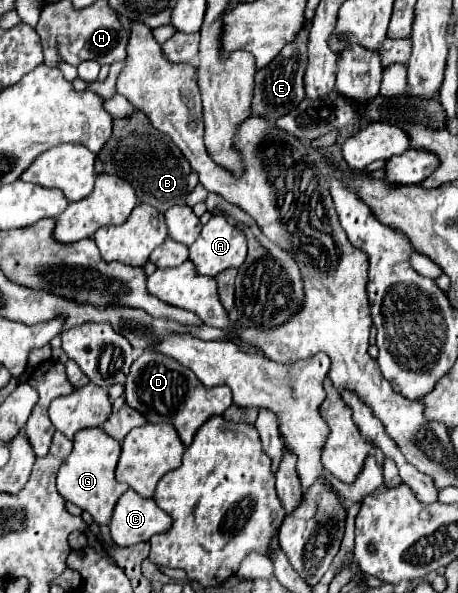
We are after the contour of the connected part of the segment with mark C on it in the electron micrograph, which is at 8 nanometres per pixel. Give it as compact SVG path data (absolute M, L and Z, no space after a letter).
M127 489L115 505L109 529L115 545L129 547L167 531L171 523L169 513L159 509L153 499L139 497L133 489Z

